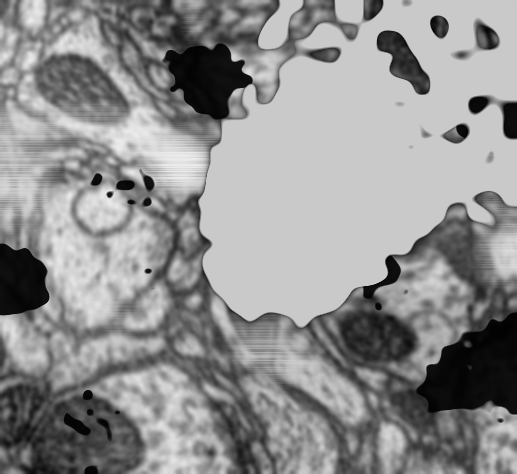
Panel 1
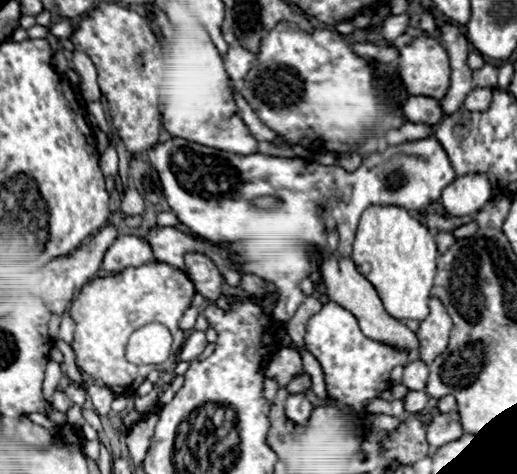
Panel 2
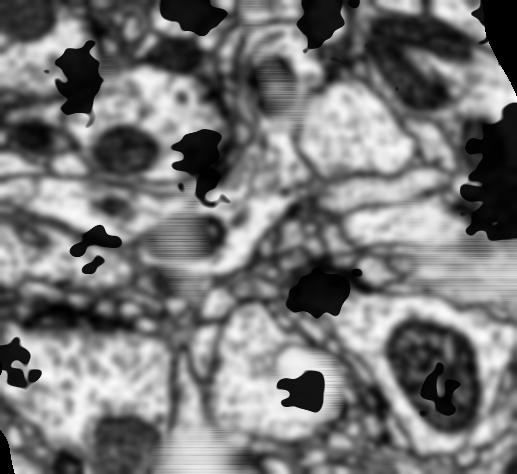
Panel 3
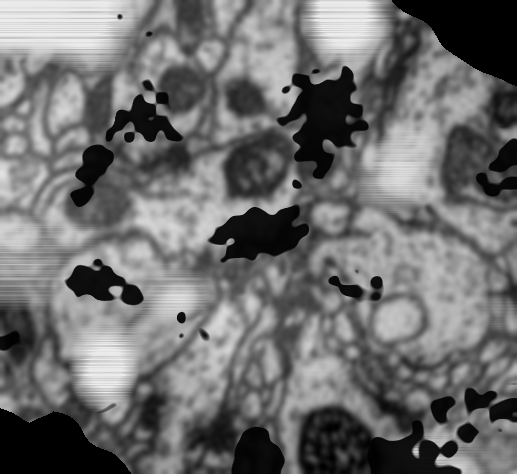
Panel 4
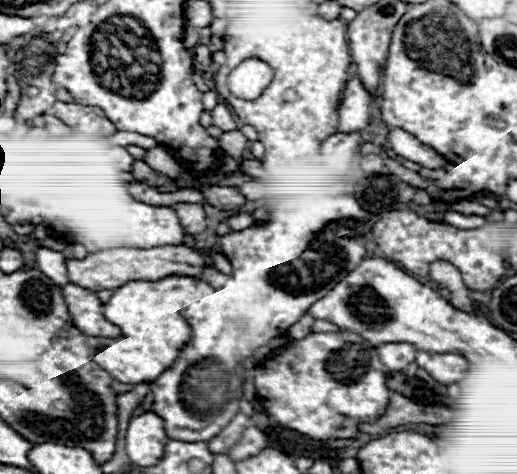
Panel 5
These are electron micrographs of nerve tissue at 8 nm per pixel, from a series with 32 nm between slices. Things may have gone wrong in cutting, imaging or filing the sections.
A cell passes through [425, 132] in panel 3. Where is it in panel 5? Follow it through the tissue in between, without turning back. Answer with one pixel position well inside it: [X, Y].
[89, 314]

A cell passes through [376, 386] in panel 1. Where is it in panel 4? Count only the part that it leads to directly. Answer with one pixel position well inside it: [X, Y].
[207, 53]

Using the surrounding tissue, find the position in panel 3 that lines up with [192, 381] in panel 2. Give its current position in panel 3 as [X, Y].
[355, 347]

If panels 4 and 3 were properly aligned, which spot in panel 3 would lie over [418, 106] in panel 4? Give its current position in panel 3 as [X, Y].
[86, 363]

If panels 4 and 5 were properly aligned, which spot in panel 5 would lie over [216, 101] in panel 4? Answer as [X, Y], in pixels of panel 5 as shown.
[353, 329]

